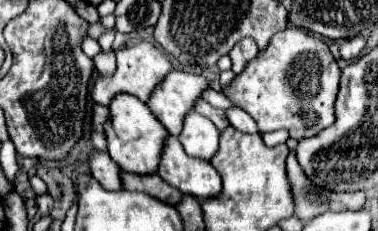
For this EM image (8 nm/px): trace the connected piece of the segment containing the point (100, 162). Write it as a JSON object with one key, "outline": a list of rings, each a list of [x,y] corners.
{"outline":[[[93,151],[89,155],[89,169],[93,173],[93,177],[101,183],[101,187],[105,189],[121,189],[119,183],[119,165],[105,153],[105,151]]]}

